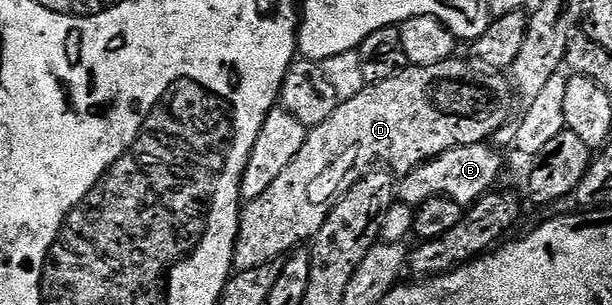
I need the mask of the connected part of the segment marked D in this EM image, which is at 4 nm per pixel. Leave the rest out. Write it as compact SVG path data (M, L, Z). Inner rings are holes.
M454 56L443 60L439 64L427 64L426 66L406 66L395 76L391 76L391 80L383 80L382 82L374 82L366 84L363 89L355 96L338 101L335 112L331 112L331 116L327 116L327 120L323 120L323 124L312 127L306 133L303 148L299 148L299 152L295 156L295 160L291 160L291 164L287 164L287 168L283 168L283 172L279 172L278 179L275 184L271 184L271 188L267 188L267 192L263 192L263 196L259 196L255 200L245 202L241 212L241 223L237 229L237 243L233 249L233 265L238 271L259 268L269 263L276 263L278 260L284 259L290 252L298 249L302 244L308 243L316 238L319 228L323 228L323 224L327 220L327 216L335 208L335 204L344 194L355 185L360 178L364 178L378 164L388 168L394 175L404 176L410 174L416 166L421 166L425 162L429 162L432 158L437 158L443 152L447 152L456 146L466 146L467 144L479 144L486 140L492 139L497 131L502 130L510 121L509 105L512 104L513 98L515 102L515 94L505 83L506 75L496 70L482 68L476 61L468 60L464 62L460 56Z

